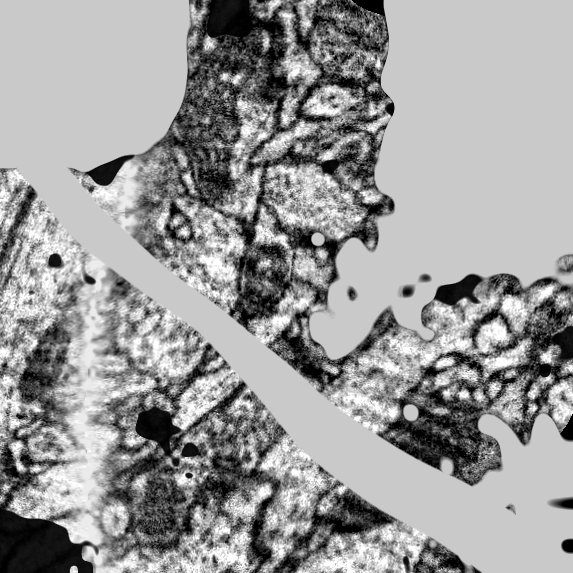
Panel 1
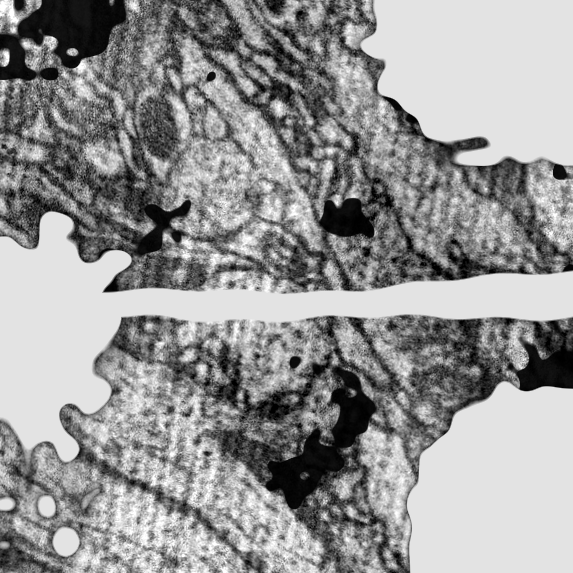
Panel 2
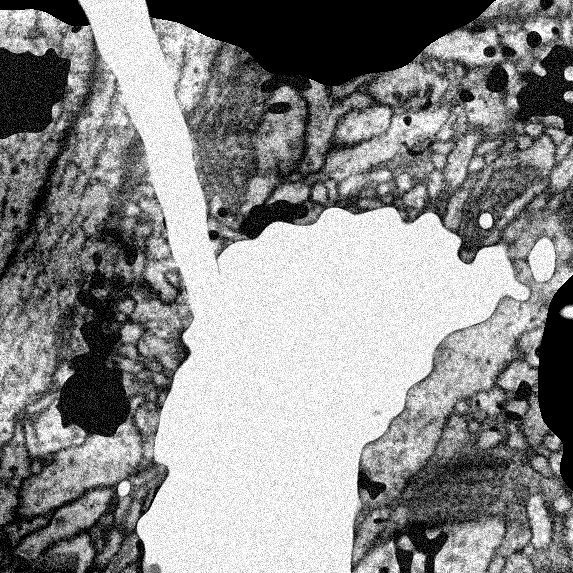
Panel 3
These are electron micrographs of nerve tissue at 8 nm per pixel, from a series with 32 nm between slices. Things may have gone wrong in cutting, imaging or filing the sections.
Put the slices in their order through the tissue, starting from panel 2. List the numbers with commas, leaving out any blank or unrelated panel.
2, 1, 3

